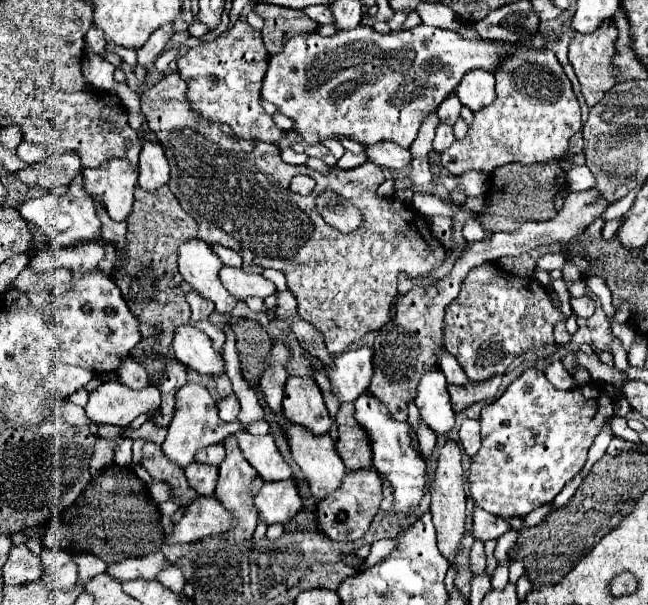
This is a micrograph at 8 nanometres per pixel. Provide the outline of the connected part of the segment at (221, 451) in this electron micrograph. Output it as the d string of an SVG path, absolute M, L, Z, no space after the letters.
M213 444L213 446L207 446L205 450L199 450L195 454L195 460L197 462L203 462L203 464L211 464L211 466L219 466L225 458L225 448L223 444Z

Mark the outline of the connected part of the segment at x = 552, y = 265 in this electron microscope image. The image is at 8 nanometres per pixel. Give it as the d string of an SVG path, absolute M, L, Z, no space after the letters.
M545 254L537 260L537 268L541 270L555 270L555 268L563 268L565 264L565 256L563 254Z

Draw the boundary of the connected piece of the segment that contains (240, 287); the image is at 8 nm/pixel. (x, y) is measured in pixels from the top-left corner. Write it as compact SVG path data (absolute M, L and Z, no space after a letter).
M223 266L219 270L219 280L239 300L245 300L247 296L267 298L275 294L275 286L269 280L265 280L261 274L249 274L243 268Z

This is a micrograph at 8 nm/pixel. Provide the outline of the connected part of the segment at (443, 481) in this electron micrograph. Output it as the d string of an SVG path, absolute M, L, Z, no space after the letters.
M449 440L439 454L437 460L437 472L435 480L431 486L431 516L433 524L437 530L437 544L439 552L447 558L453 560L457 552L457 544L463 538L465 532L465 492L463 492L463 470L461 470L461 450L457 442Z

